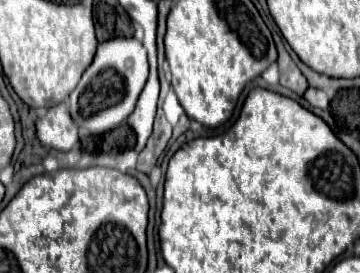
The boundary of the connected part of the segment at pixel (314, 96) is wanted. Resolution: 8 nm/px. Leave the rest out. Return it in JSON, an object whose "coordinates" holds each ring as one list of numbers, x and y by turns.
{"coordinates":[[308,87,308,89,306,89,304,99,306,99,312,107,320,107,320,109,326,109,328,103,330,103,328,95,326,95,324,91,320,91,320,89,314,89,314,87]]}

